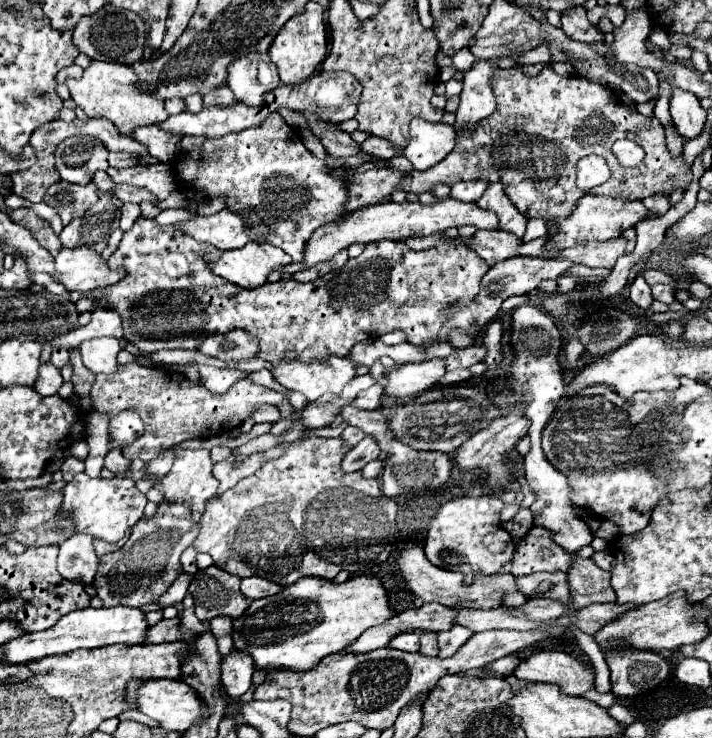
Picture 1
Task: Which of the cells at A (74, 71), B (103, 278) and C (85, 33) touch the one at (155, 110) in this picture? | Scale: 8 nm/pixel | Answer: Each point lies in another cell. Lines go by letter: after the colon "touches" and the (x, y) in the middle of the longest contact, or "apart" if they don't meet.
A: touches (74, 77)
B: apart
C: touches (111, 62)

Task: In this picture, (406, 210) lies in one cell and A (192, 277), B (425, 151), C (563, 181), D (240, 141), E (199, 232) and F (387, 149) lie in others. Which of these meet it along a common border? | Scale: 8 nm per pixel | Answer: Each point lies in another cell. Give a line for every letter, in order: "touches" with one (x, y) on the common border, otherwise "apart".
A: touches (385, 239)
B: apart
C: touches (365, 206)
D: touches (315, 231)
E: apart
F: apart

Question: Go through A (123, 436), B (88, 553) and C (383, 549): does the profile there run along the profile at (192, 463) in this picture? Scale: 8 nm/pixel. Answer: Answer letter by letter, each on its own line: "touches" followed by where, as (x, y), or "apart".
A: apart
B: apart
C: touches (205, 507)

